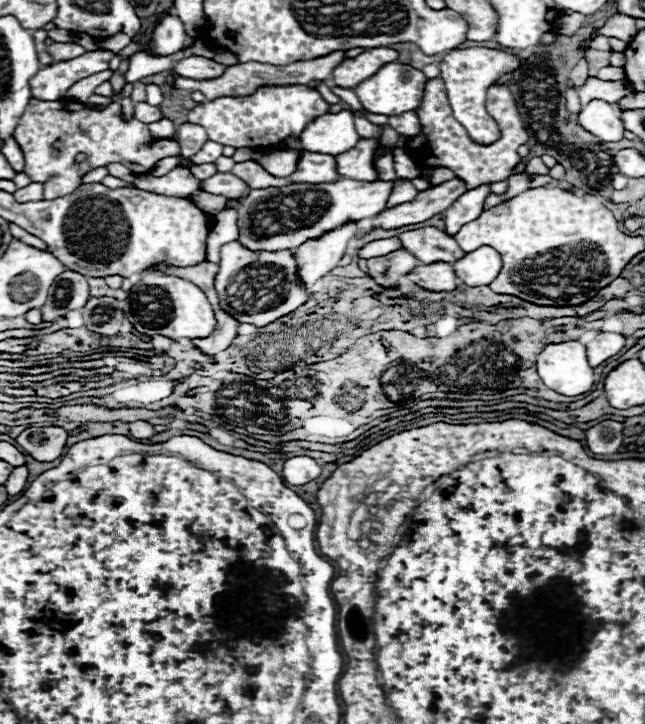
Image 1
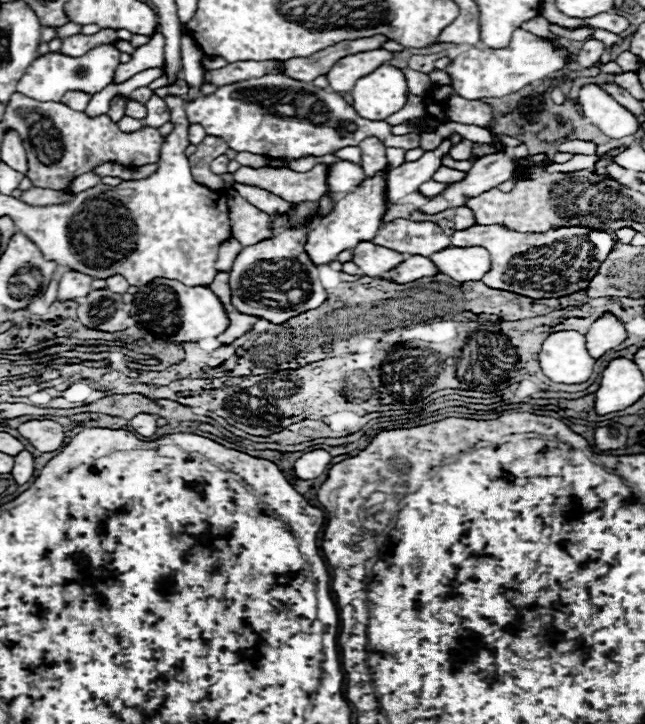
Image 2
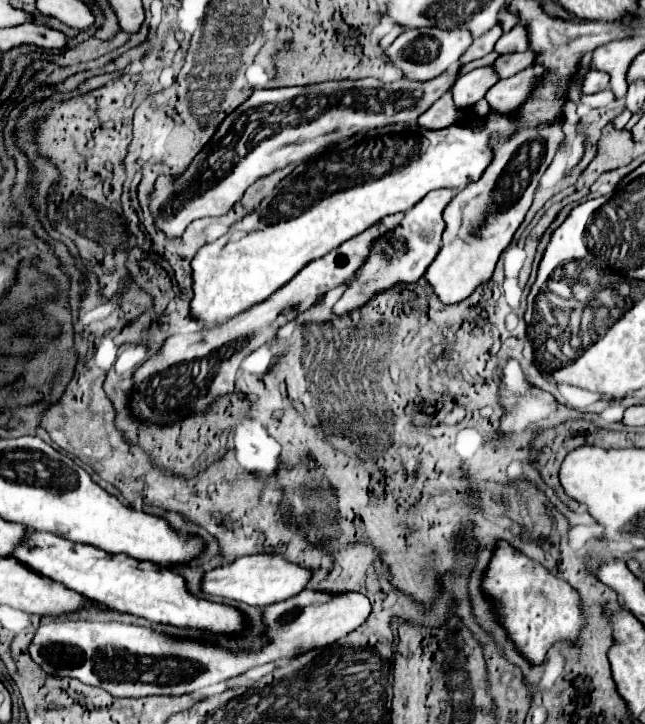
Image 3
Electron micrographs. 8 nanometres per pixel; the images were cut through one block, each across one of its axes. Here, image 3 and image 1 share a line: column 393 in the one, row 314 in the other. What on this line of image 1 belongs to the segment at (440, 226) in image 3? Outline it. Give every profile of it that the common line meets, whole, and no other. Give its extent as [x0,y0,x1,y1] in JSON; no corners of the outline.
[214,242,310,326]

